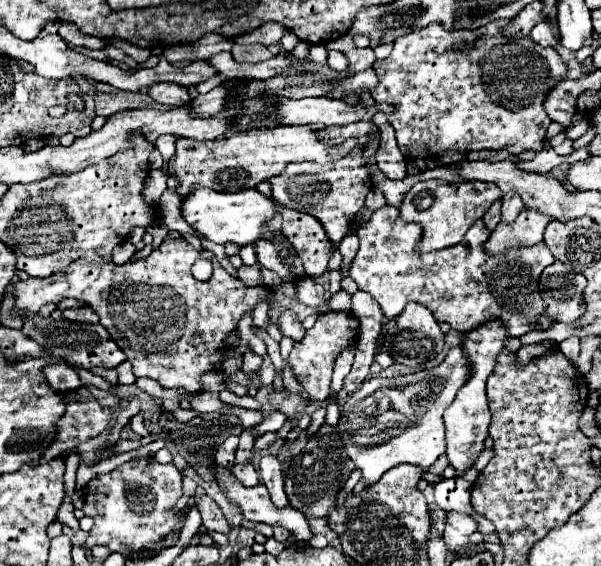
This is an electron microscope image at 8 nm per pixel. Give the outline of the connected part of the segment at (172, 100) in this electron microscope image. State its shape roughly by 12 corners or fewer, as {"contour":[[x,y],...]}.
{"contour":[[154,84],[148,94],[170,107],[191,102],[187,87]]}

